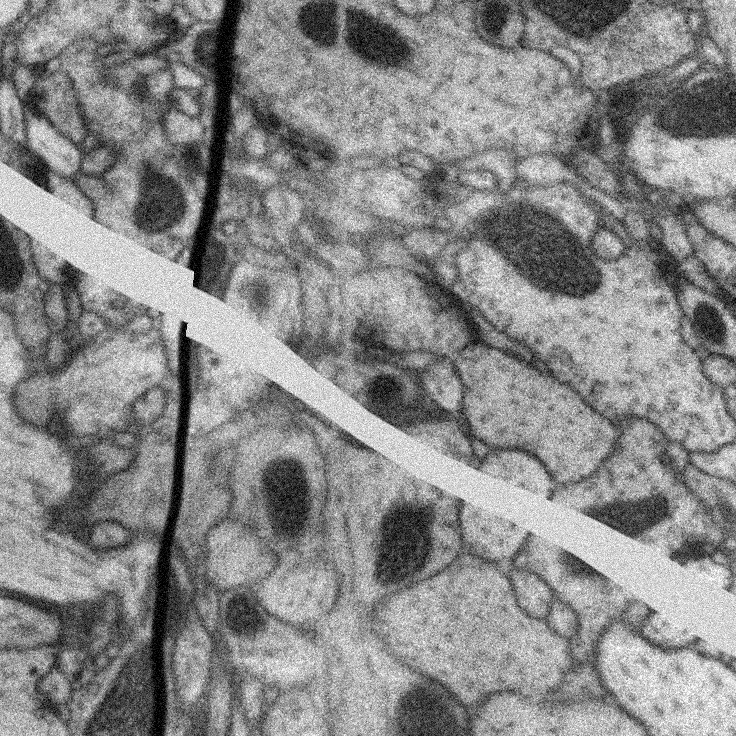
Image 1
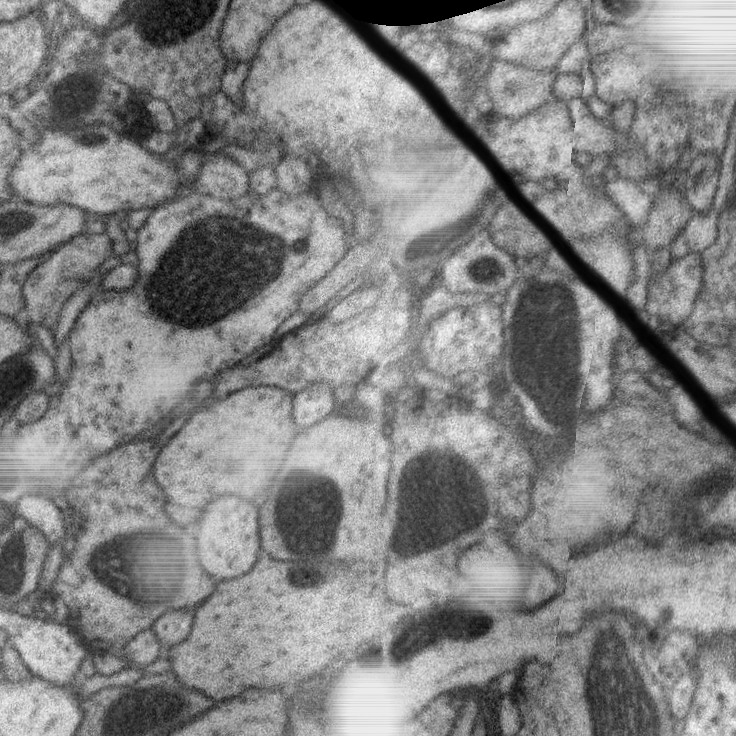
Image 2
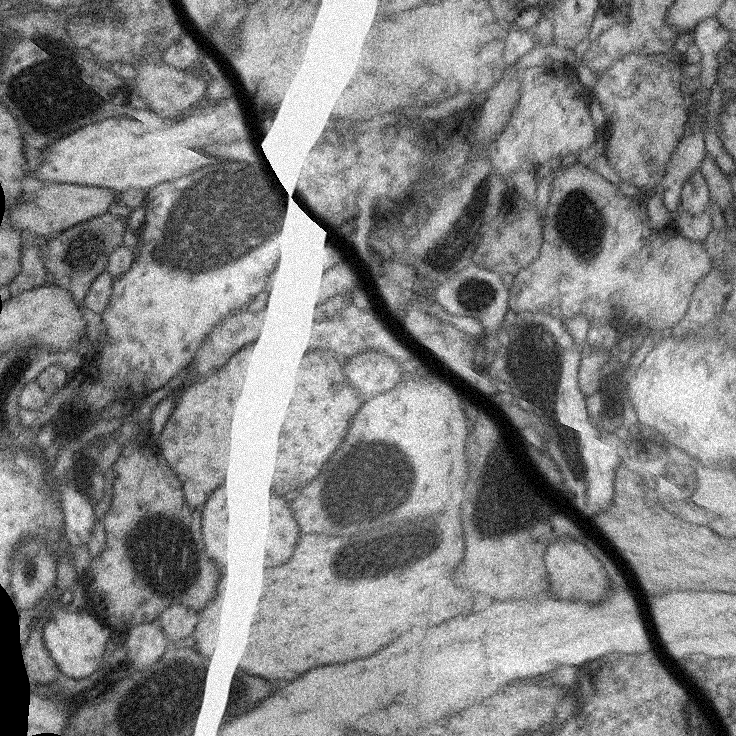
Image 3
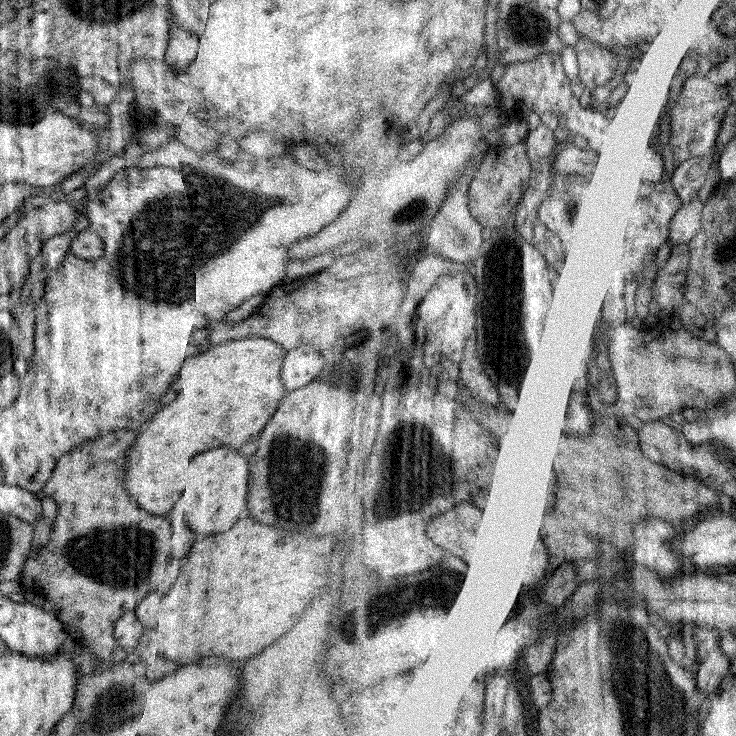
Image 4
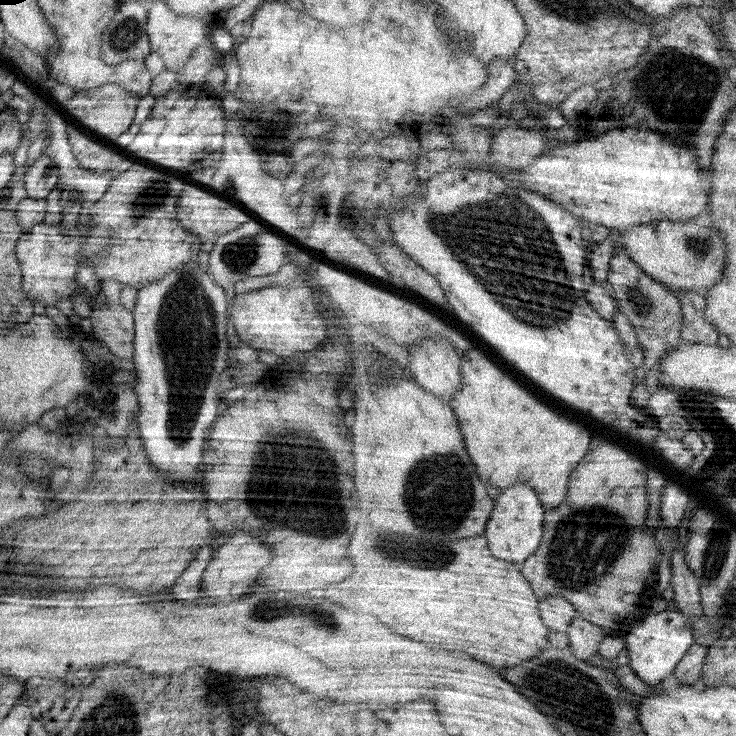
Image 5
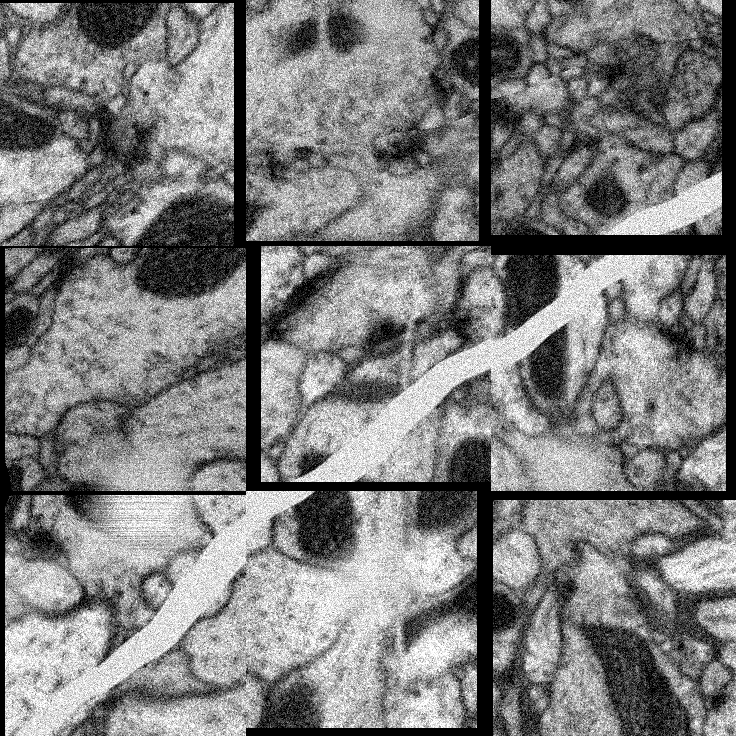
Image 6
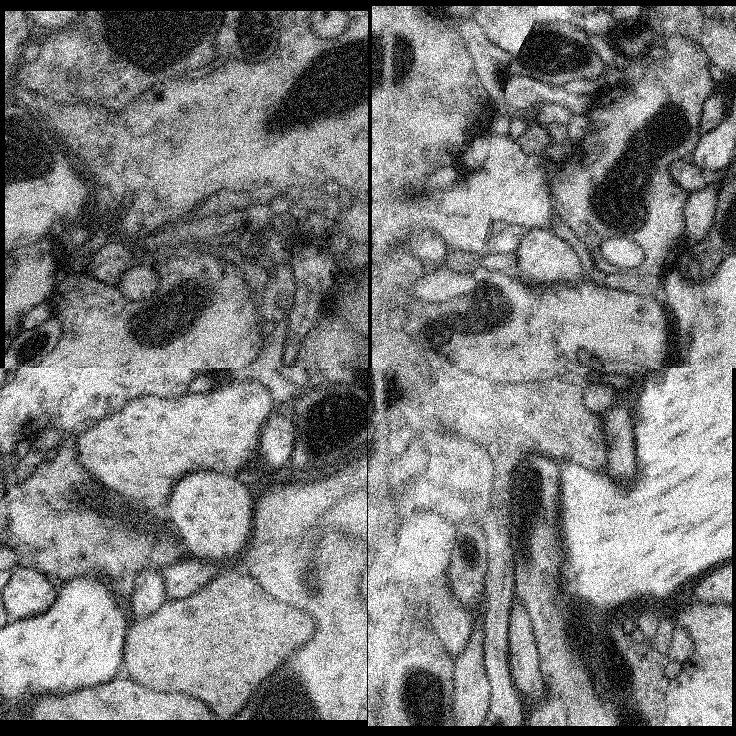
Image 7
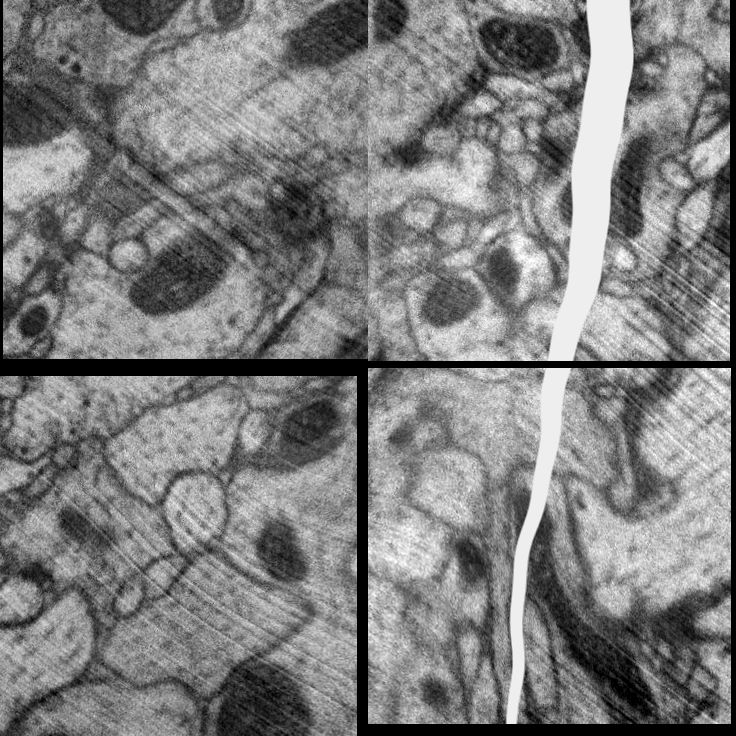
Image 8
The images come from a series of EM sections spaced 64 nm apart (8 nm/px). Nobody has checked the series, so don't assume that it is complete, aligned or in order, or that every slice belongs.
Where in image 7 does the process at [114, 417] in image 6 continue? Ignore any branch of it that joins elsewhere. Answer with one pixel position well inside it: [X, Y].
[49, 527]

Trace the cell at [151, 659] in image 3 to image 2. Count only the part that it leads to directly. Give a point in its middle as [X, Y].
[144, 649]

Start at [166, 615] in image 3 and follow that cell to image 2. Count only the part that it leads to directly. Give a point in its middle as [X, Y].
[172, 628]

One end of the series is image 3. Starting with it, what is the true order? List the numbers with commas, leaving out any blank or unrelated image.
3, 5, 2, 4, 6, 1, 8, 7

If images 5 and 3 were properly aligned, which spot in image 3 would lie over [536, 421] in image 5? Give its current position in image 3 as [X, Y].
[213, 417]

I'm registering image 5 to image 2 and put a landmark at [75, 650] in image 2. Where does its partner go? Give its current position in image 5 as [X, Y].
[638, 637]

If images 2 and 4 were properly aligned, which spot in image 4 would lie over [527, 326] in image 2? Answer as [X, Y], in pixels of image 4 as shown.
[493, 307]

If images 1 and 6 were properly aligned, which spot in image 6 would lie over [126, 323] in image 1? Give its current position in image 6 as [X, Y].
[633, 306]

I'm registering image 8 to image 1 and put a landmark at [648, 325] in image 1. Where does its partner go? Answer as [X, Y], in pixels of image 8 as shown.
[88, 333]

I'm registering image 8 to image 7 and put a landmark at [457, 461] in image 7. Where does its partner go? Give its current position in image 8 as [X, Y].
[436, 461]

